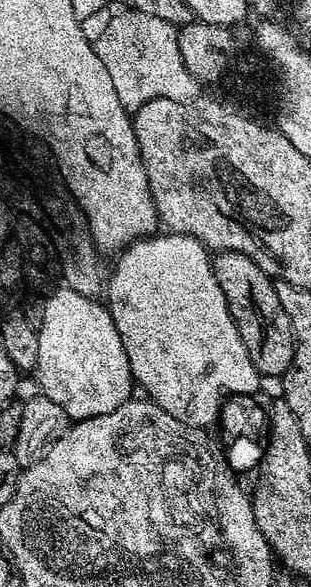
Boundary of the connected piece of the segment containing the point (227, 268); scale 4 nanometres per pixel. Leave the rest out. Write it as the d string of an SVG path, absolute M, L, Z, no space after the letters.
M221 250L213 256L212 262L216 281L220 281L220 289L224 289L224 301L228 301L232 321L236 321L236 329L259 376L285 376L294 356L294 334L292 321L288 321L288 313L284 313L284 305L280 305L280 297L276 297L275 280L244 253Z

